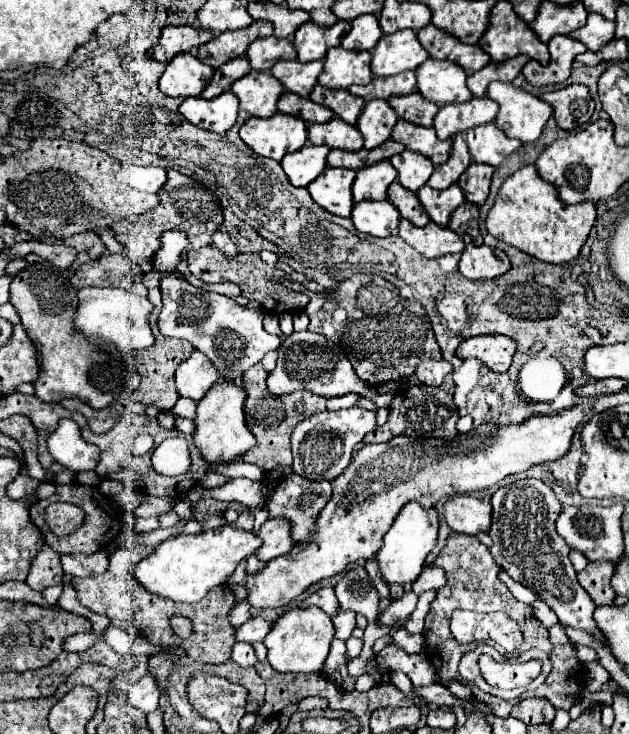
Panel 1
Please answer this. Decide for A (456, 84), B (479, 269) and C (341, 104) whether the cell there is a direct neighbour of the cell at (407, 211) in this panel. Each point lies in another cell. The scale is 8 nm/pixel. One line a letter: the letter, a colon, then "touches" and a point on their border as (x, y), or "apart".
A: apart
B: apart
C: apart

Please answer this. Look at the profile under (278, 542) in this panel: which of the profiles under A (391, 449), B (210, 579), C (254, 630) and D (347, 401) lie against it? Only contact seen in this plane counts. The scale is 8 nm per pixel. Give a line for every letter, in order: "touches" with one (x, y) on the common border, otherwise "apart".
A: touches (282, 554)
B: touches (260, 544)
C: apart
D: apart

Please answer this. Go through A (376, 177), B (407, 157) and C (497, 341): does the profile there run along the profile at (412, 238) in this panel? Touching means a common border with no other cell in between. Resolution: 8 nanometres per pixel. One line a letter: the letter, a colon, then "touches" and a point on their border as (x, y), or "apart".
A: apart
B: apart
C: apart

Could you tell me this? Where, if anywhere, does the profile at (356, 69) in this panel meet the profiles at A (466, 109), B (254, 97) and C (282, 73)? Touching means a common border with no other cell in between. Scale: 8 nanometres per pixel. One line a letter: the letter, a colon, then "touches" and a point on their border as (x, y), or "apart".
A: apart
B: apart
C: touches (321, 71)

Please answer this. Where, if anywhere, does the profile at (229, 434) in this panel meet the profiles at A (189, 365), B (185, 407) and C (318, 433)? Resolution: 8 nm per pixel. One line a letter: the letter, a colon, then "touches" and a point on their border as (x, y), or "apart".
A: touches (209, 389)
B: touches (196, 411)
C: apart

